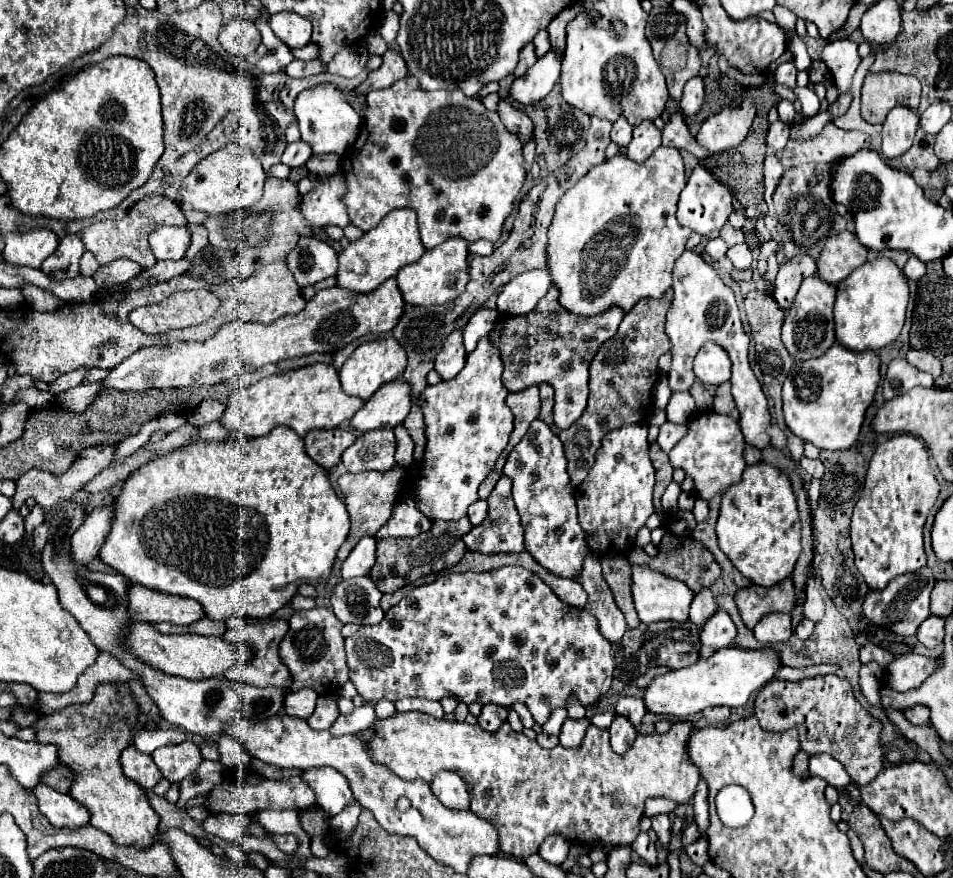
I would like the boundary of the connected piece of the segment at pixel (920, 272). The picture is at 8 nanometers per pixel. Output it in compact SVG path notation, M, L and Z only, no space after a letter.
M909 257L909 261L903 267L903 273L905 273L907 279L915 279L917 281L917 279L921 279L925 275L925 263L919 261L917 257Z

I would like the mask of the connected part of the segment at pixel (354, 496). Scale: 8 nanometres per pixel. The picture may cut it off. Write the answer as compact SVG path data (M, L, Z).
M395 465L391 471L385 471L385 473L363 471L363 473L345 473L339 477L339 489L343 491L345 505L347 505L349 517L351 517L351 533L349 533L345 545L341 545L341 549L337 553L337 557L341 561L347 559L347 555L351 553L351 549L357 545L357 541L361 537L365 537L365 535L373 537L387 523L403 481L405 481L405 469L399 465Z

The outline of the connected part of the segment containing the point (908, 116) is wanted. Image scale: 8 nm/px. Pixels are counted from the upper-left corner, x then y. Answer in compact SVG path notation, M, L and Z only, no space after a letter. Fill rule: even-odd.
M895 107L889 111L881 131L881 155L885 159L899 159L913 145L919 125L919 113L907 107Z

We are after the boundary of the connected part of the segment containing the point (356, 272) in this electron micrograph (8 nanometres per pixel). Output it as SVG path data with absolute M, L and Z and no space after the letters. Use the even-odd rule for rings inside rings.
M393 209L383 217L383 221L377 227L373 227L359 241L343 249L343 253L339 255L339 269L335 279L339 287L345 287L357 293L369 293L389 277L395 277L401 267L413 261L419 261L423 253L425 253L425 247L421 245L421 239L419 239L415 211Z

